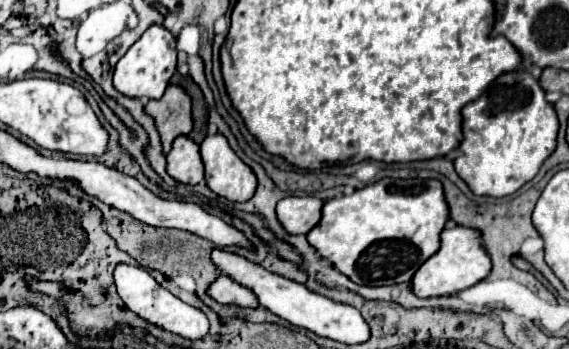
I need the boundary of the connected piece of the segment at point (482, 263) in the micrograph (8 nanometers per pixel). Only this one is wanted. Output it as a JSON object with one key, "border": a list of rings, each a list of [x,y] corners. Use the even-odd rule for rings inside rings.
{"border":[[[466,226],[446,228],[442,232],[442,248],[434,256],[430,256],[412,278],[414,294],[420,298],[450,296],[450,294],[456,294],[464,288],[478,284],[480,280],[484,280],[490,274],[490,270],[492,270],[492,262],[484,248],[482,234],[478,230],[466,228]]]}

